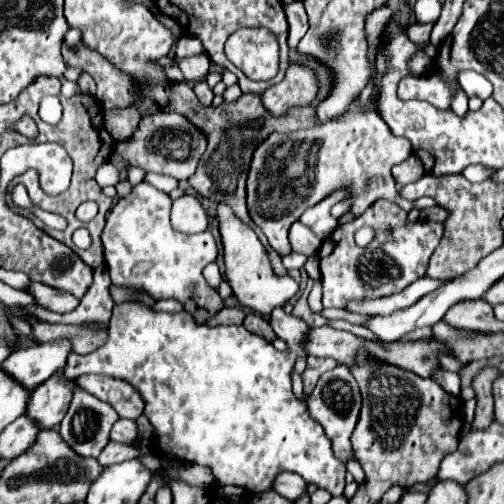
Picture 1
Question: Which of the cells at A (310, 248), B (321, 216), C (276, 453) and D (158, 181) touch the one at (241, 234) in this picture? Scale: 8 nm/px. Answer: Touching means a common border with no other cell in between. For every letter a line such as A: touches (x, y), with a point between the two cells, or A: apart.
A: apart
B: apart
C: touches (273, 309)
D: apart

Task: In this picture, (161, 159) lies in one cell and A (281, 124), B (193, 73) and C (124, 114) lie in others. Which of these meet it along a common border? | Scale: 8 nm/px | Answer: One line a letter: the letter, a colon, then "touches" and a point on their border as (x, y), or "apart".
A: touches (196, 128)
B: apart
C: touches (134, 131)

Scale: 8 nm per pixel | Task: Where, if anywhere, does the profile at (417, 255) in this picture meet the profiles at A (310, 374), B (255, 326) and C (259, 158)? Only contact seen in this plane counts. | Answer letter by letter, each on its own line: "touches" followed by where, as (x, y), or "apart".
A: apart
B: apart
C: touches (388, 200)

